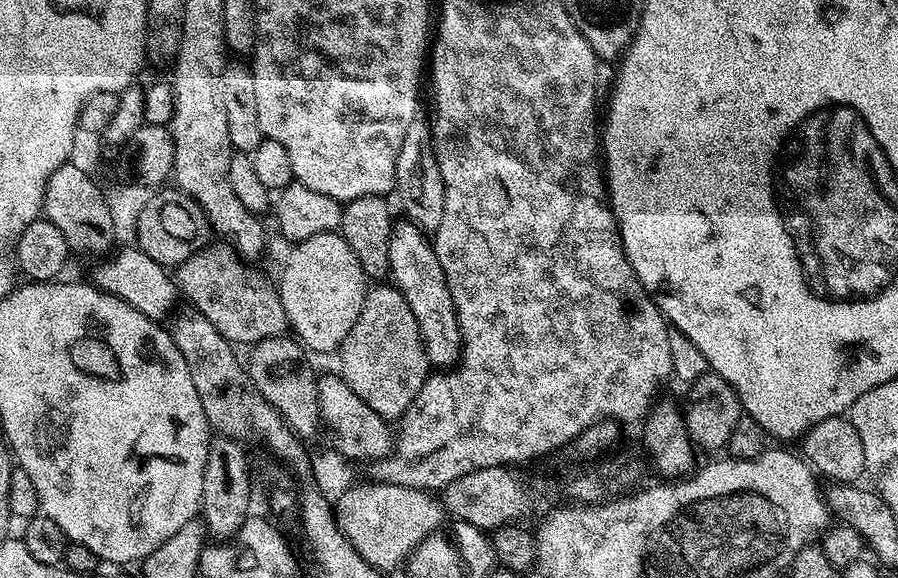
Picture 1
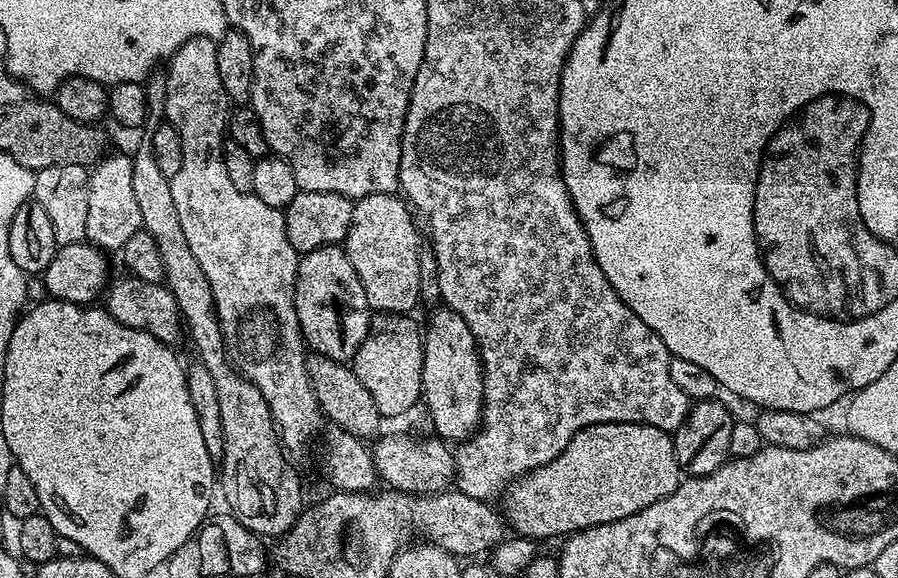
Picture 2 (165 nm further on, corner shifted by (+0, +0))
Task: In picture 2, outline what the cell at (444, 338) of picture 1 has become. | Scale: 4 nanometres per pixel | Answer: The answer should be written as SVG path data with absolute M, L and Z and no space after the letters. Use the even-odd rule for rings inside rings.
M440 306L431 313L427 318L428 328L423 329L424 337L424 361L422 362L422 404L428 407L428 416L432 419L432 424L436 427L435 435L445 442L463 442L477 431L480 427L480 418L484 415L484 364L480 361L480 345L476 343L474 334L470 330L470 326L466 326L466 322L458 315L453 308Z

